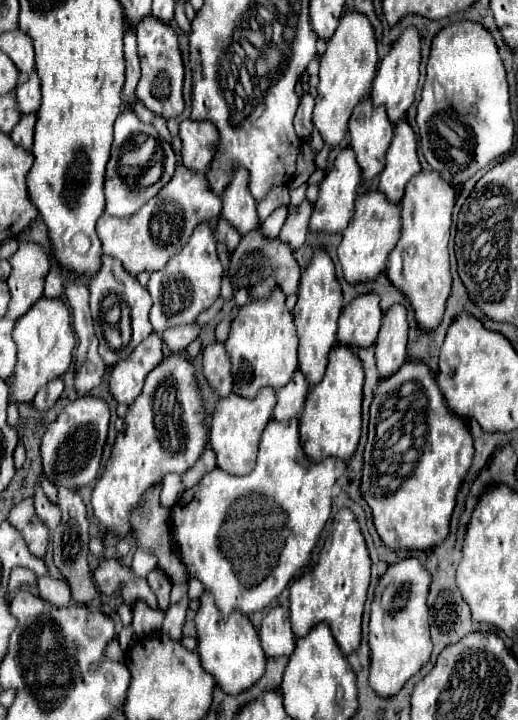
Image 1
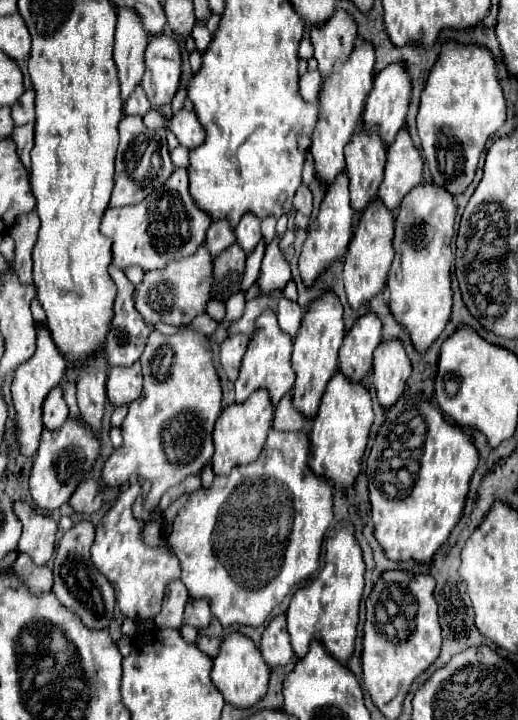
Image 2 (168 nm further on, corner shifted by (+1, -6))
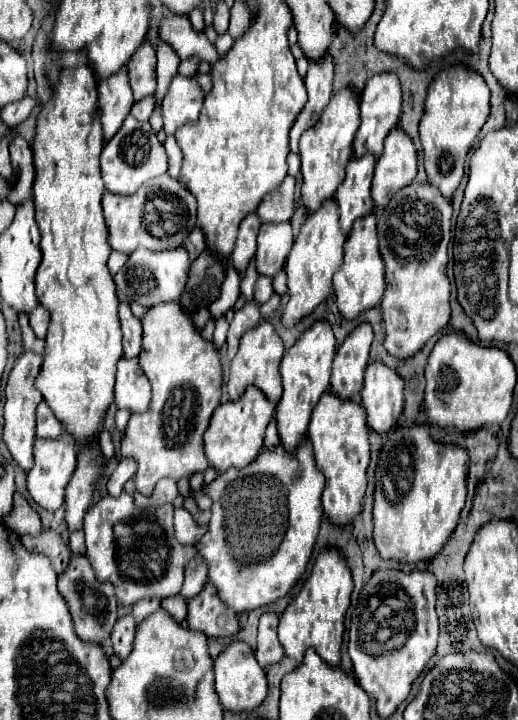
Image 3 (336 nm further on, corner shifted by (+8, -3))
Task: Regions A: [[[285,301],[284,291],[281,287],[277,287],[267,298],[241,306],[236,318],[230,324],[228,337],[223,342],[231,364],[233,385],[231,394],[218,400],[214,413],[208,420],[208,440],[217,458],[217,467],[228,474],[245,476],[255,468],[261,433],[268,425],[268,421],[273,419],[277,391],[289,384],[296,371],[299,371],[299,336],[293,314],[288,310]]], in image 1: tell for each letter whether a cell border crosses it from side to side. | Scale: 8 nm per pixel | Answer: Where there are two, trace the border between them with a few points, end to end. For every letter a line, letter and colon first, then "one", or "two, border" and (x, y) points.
A: two, border (276, 391), (272, 387), (264, 386), (251, 398), (231, 393)

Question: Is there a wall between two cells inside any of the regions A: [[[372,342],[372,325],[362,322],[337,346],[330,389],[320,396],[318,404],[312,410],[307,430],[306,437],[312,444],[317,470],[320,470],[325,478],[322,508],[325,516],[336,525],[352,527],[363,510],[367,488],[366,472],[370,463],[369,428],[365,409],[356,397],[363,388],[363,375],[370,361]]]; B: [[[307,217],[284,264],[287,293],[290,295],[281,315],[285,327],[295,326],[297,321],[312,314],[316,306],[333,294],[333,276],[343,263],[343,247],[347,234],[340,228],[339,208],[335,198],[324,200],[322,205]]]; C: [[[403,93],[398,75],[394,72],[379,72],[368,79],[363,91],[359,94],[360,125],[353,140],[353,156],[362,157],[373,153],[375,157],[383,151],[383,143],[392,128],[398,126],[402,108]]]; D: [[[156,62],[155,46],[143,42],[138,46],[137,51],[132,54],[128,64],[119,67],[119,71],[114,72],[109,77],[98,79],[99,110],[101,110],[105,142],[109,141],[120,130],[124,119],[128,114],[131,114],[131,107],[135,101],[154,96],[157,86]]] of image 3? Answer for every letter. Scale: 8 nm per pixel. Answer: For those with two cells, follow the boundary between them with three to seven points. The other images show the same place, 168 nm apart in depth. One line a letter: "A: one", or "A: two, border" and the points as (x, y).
A: two, border (329, 389), (344, 399), (355, 399)
B: one
C: one
D: two, border (127, 64), (127, 76), (134, 101)

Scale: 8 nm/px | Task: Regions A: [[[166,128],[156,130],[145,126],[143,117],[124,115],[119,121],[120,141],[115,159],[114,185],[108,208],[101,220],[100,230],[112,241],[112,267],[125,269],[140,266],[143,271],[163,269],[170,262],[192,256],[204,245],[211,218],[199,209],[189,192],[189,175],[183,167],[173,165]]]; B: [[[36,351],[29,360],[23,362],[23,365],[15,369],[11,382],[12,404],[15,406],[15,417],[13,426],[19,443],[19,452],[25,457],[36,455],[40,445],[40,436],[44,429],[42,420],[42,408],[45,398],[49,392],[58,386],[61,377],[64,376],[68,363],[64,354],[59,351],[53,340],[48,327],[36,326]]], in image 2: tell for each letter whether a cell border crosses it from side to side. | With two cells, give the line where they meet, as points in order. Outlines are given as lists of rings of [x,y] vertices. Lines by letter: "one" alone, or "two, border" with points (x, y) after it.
A: two, border (175, 166), (162, 184), (153, 189), (141, 201), (128, 205), (108, 207)
B: one

